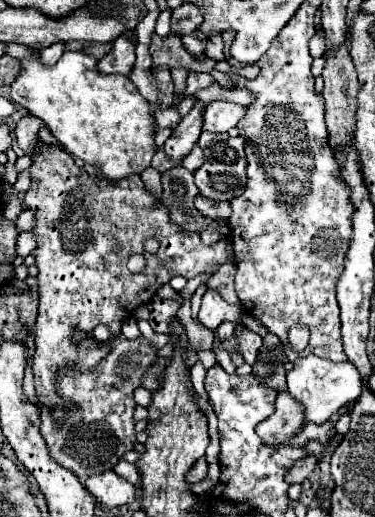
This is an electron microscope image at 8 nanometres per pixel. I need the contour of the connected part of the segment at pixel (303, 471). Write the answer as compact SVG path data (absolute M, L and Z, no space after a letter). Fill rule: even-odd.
M307 455L307 457L299 459L295 463L295 467L291 469L291 473L287 475L287 481L289 483L303 483L303 479L311 475L311 471L321 463L321 459L323 457L315 457L315 455Z

